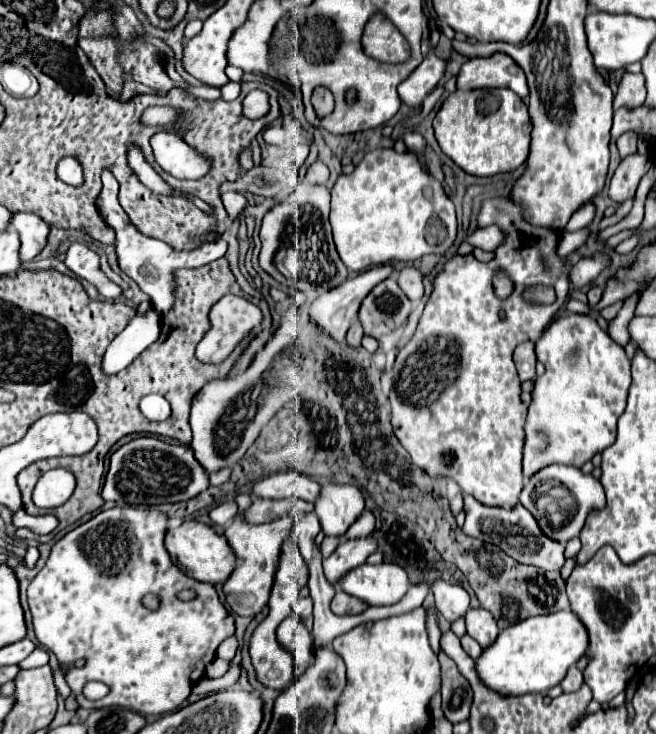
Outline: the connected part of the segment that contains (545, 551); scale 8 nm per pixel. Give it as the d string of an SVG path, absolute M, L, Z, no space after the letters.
M464 494L464 512L466 512L466 522L464 522L462 530L468 536L496 544L508 556L518 560L520 564L544 566L548 570L562 570L562 566L564 566L564 544L560 544L556 540L548 540L548 536L544 536L544 532L540 532L540 526L536 524L534 516L522 504L516 504L514 508L484 506L484 504L476 502L474 496Z

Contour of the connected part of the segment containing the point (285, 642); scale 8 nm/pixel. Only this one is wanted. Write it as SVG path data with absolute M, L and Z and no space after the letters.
M288 616L286 620L282 620L276 630L276 638L280 646L294 656L296 666L308 668L308 664L312 664L312 634L306 630L298 616Z

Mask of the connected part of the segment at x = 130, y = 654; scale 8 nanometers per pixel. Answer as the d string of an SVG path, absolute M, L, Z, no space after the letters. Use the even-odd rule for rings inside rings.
M138 506L102 510L52 546L46 566L28 586L28 606L36 638L56 654L66 684L72 688L82 708L96 710L124 706L142 716L170 714L190 696L194 684L204 676L206 666L216 658L218 646L228 636L234 636L234 616L220 602L216 588L184 576L168 556L168 550L164 548L166 532L168 516L158 510ZM182 590L196 590L196 598L188 602L180 600L178 592ZM146 594L156 594L160 598L158 610L152 612L142 604ZM80 658L86 658L88 662L78 670L74 662ZM90 680L104 682L110 688L110 694L98 702L88 700L82 694L82 688Z

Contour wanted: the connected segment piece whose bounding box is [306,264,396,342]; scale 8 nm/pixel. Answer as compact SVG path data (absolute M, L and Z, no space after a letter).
M384 264L384 268L370 268L368 272L358 274L356 278L348 278L344 284L328 290L328 292L324 292L324 294L320 294L320 296L310 304L310 308L308 308L306 314L308 314L324 332L328 332L332 338L336 338L336 340L340 342L340 340L344 340L346 330L350 328L352 320L358 316L358 310L360 310L360 304L362 304L364 296L368 296L368 292L372 292L372 288L374 288L378 282L390 278L394 272L396 272L396 268L394 268L392 264Z

